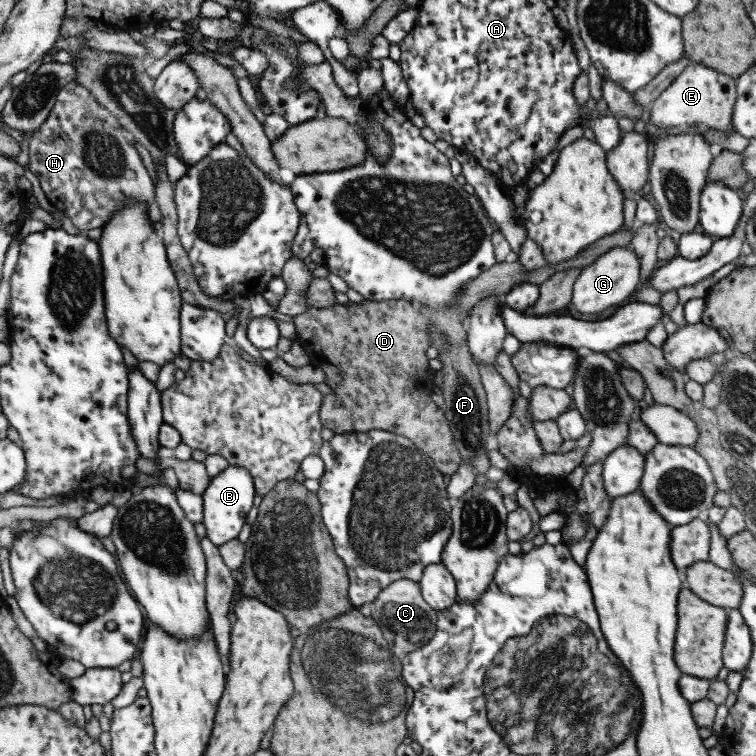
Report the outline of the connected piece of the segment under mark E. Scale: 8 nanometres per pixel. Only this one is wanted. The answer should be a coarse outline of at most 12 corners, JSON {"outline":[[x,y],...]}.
{"outline":[[686,66],[649,104],[655,128],[731,132],[736,80]]}

